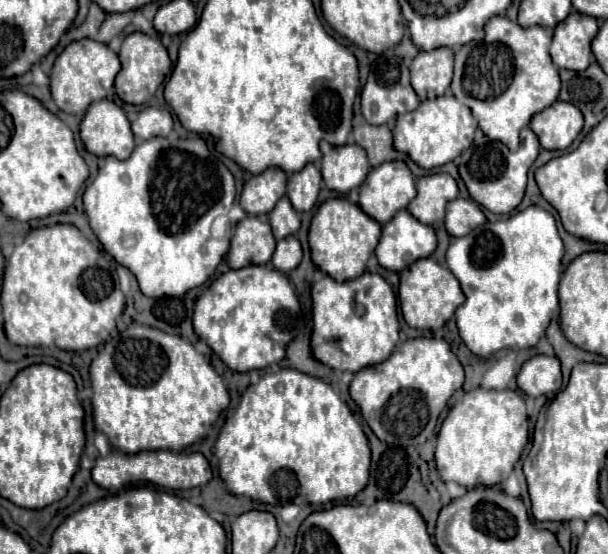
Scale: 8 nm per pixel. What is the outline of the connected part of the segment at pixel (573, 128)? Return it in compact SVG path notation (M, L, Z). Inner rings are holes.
M555 101L545 111L531 119L531 131L537 135L543 149L563 151L567 149L583 127L583 115L573 103Z

